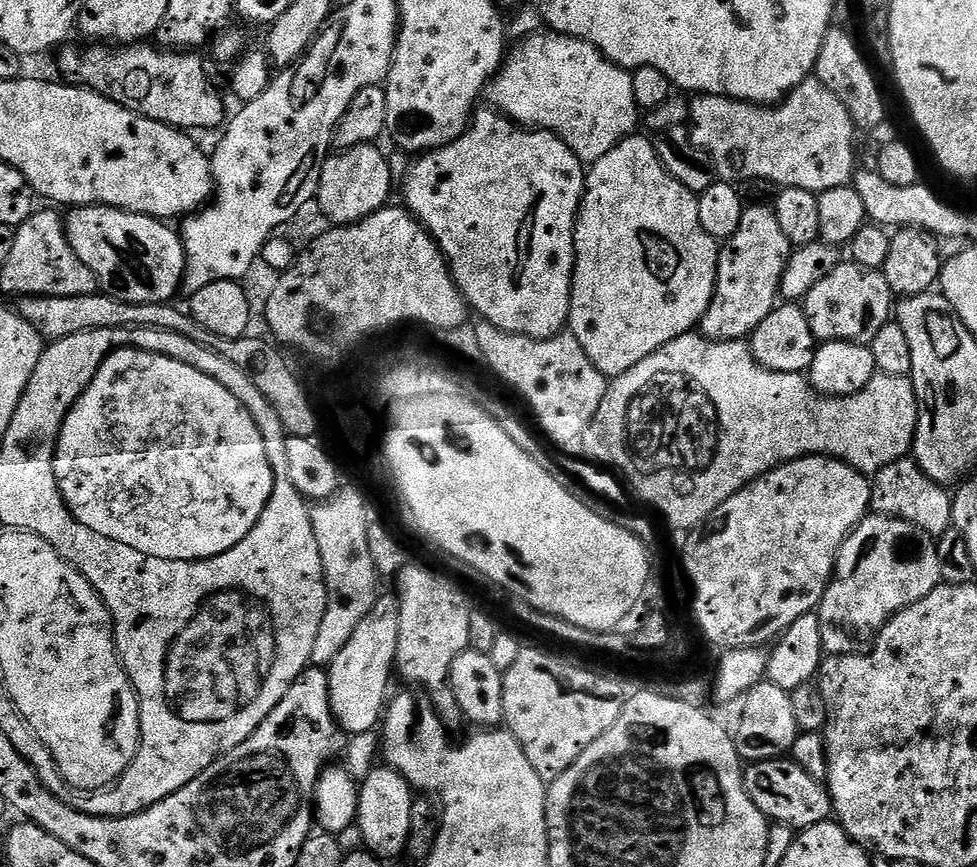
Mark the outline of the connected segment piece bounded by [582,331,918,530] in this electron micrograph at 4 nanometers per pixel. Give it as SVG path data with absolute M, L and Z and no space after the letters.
M695 331L674 338L666 346L662 346L650 358L642 358L638 366L626 370L626 374L615 377L609 383L602 398L598 412L594 414L582 439L584 452L592 460L600 464L609 464L612 468L623 470L631 459L622 450L622 438L625 435L626 408L630 406L630 398L639 388L644 388L644 380L652 376L652 368L676 368L676 372L688 372L688 376L696 376L708 392L712 392L718 407L718 418L721 426L720 456L714 466L708 468L708 476L657 476L647 480L645 476L631 478L630 486L652 508L657 508L668 519L672 528L695 530L704 523L738 490L742 490L750 482L764 476L778 466L788 464L803 456L832 456L835 460L845 460L854 470L865 474L875 474L895 460L912 452L912 442L916 438L916 391L911 379L906 376L877 376L870 381L861 392L853 396L826 396L812 387L809 377L802 372L771 372L763 368L752 356L752 349L745 341L731 340L717 342L707 340Z

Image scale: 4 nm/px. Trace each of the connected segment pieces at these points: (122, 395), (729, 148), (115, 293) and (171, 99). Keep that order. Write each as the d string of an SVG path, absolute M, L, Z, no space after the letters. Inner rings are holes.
M119 348L104 360L90 386L66 414L60 436L56 439L52 465L60 493L74 518L78 518L82 526L90 526L90 530L95 530L106 538L114 538L114 542L122 542L134 550L142 550L142 554L150 558L167 560L209 560L212 556L221 556L226 550L238 546L238 542L242 542L242 538L246 538L246 534L250 534L252 527L260 521L264 501L272 497L274 483L274 473L266 458L266 442L262 442L262 434L258 434L254 418L250 418L242 402L238 402L238 398L230 390L206 374L194 370L192 366L175 362L164 355L138 351L137 348Z
M809 78L802 81L797 88L792 89L781 99L780 103L775 106L765 106L763 104L747 104L744 100L732 100L728 96L706 96L701 95L699 98L691 101L692 114L690 117L690 131L692 133L692 141L703 148L712 160L712 165L716 168L716 175L724 182L747 182L749 180L768 180L771 184L780 188L797 188L798 190L810 190L817 194L826 190L834 190L851 185L853 175L858 167L856 161L856 135L858 129L852 123L850 114L846 110L846 106L842 106L842 102L838 102L838 94L830 94L830 90L826 90L826 86L822 86L822 82L815 78Z
M103 204L76 206L67 213L66 227L68 241L74 246L74 254L90 266L96 276L96 283L107 295L122 302L139 304L167 304L175 301L176 291L181 291L186 270L186 254L180 233L165 221L155 220L153 216L139 216L133 212L124 212L120 208L106 208Z
M148 42L100 46L97 52L63 48L59 49L61 52L56 64L64 75L61 77L77 88L89 88L146 118L169 124L171 128L219 129L225 123L224 100L212 85L203 58L195 51L161 50Z

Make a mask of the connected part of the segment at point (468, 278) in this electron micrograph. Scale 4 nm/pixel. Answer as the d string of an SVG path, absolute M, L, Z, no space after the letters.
M491 106L481 107L473 115L467 130L445 148L436 148L433 152L425 152L420 160L408 172L404 180L404 200L409 212L420 221L421 226L435 240L442 250L452 274L452 279L460 287L464 299L474 309L477 317L488 320L504 331L514 335L529 336L531 339L552 339L568 328L570 314L570 298L572 297L572 271L576 265L576 215L580 213L580 200L584 197L585 165L553 132L539 130L518 130L514 121L509 120L503 112L497 112Z

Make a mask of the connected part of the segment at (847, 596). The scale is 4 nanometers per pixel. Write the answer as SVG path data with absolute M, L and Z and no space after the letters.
M869 514L846 538L842 550L836 559L836 572L828 583L824 597L820 599L820 625L822 642L828 656L842 656L853 651L851 632L855 628L873 628L879 630L902 610L914 602L926 598L942 583L938 570L938 550L936 540L930 534L918 530L910 522L895 520L889 516Z

